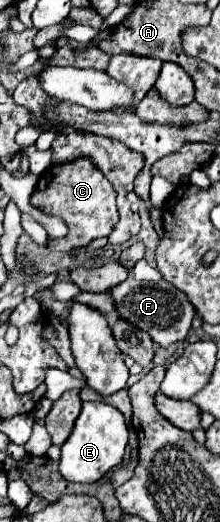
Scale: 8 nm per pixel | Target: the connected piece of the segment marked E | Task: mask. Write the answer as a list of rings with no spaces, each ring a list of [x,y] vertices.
[[[85,401],[71,435],[61,445],[61,459],[59,459],[61,477],[73,483],[99,481],[107,471],[115,469],[123,461],[127,439],[129,439],[129,433],[127,433],[127,425],[121,411],[105,403]]]

